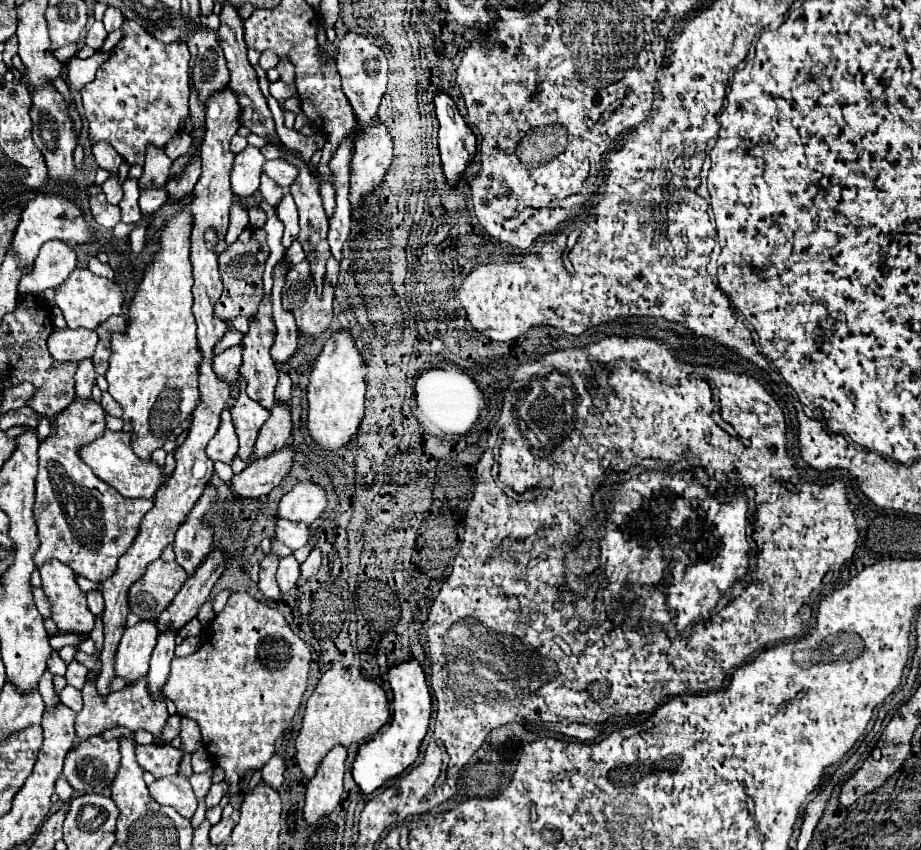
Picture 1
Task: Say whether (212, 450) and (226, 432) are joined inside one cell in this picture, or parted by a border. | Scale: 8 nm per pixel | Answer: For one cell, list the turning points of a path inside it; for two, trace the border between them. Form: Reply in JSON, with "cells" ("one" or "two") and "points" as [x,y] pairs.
{"cells":"one","points":[[222,444]]}

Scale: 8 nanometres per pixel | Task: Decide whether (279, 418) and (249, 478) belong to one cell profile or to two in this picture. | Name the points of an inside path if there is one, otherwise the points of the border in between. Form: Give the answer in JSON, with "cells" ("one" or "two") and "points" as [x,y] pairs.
{"cells":"two","points":[[238,471],[252,464],[252,461],[261,460],[262,457],[267,457],[270,453],[277,452],[277,450],[283,449],[289,444]]}

